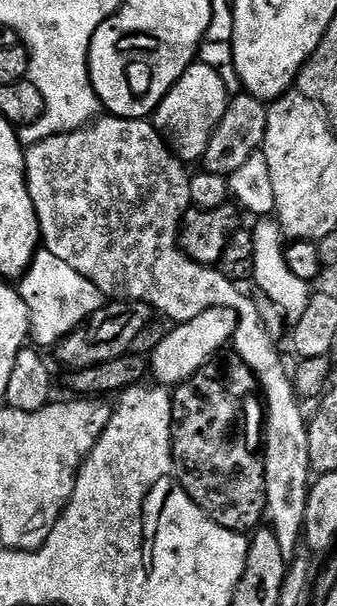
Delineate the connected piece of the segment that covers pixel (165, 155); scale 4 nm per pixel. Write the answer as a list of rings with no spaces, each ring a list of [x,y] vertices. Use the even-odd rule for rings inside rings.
[[[101,116],[96,119],[92,124],[88,126],[82,126],[79,130],[72,130],[70,134],[56,134],[55,136],[51,136],[47,140],[43,140],[42,142],[34,142],[32,145],[28,147],[28,149],[25,150],[25,177],[28,179],[29,182],[29,192],[31,194],[31,200],[35,204],[35,212],[37,213],[37,219],[39,220],[39,228],[41,229],[41,241],[43,243],[44,249],[47,249],[51,252],[51,256],[59,256],[59,260],[64,260],[64,262],[70,266],[71,268],[75,268],[75,272],[79,272],[79,276],[87,276],[87,280],[91,280],[91,284],[95,284],[100,288],[102,295],[106,299],[109,300],[128,300],[131,302],[146,302],[147,305],[153,307],[154,311],[158,315],[166,314],[167,317],[170,318],[170,323],[173,324],[180,324],[182,322],[186,322],[187,320],[195,320],[195,316],[199,316],[203,312],[207,312],[208,310],[211,310],[213,308],[227,308],[228,310],[233,311],[234,314],[237,316],[237,326],[233,330],[233,338],[231,341],[232,349],[234,350],[236,357],[242,358],[244,362],[247,364],[247,368],[252,372],[254,378],[257,379],[257,384],[260,390],[260,393],[263,395],[263,410],[265,413],[265,410],[269,415],[264,415],[263,418],[263,426],[265,422],[265,450],[263,446],[263,457],[265,460],[265,495],[267,496],[267,504],[265,506],[265,513],[267,515],[267,522],[268,525],[273,529],[275,532],[275,540],[279,540],[279,548],[283,550],[283,556],[289,560],[294,557],[298,553],[297,550],[297,542],[299,546],[299,539],[302,537],[303,531],[305,529],[305,509],[307,508],[307,496],[309,495],[309,488],[311,485],[311,471],[309,468],[309,453],[307,452],[307,436],[309,435],[309,428],[307,425],[307,414],[304,414],[303,411],[300,410],[297,405],[299,405],[299,399],[297,397],[297,394],[293,390],[293,380],[290,374],[290,371],[287,369],[285,371],[285,366],[283,363],[281,363],[281,354],[279,351],[276,350],[275,347],[275,339],[272,338],[271,335],[268,334],[267,328],[264,327],[263,320],[260,319],[259,312],[257,311],[257,304],[255,303],[254,299],[252,297],[244,298],[243,295],[240,294],[238,283],[232,282],[231,280],[227,280],[224,278],[224,276],[221,274],[220,269],[211,267],[211,266],[204,266],[203,264],[199,264],[195,260],[191,260],[188,258],[188,256],[185,255],[185,253],[181,250],[181,247],[179,245],[179,231],[181,229],[181,219],[184,218],[186,210],[190,209],[191,203],[189,198],[189,179],[191,177],[190,171],[185,171],[186,167],[183,165],[180,158],[176,158],[173,154],[173,151],[169,149],[169,145],[161,139],[161,133],[157,131],[157,129],[154,128],[152,121],[149,120],[142,120],[140,118],[115,118],[112,116]]]

